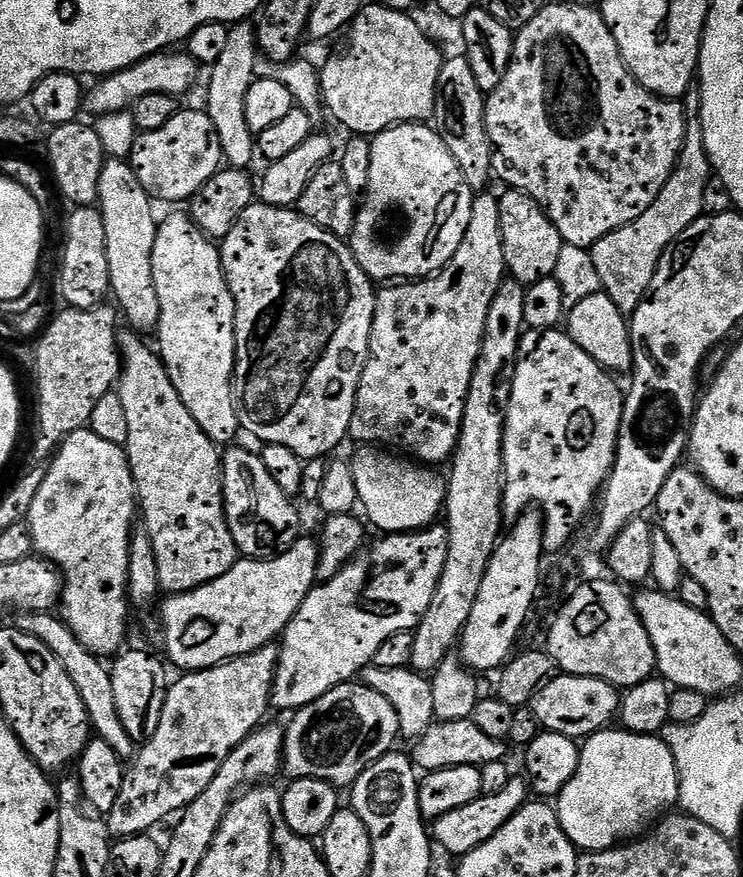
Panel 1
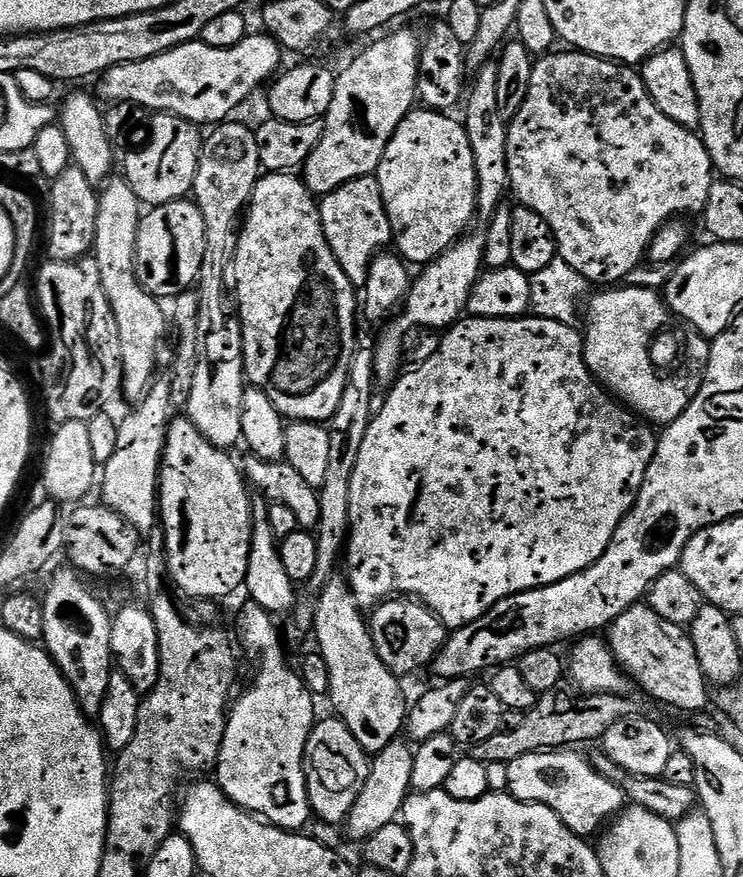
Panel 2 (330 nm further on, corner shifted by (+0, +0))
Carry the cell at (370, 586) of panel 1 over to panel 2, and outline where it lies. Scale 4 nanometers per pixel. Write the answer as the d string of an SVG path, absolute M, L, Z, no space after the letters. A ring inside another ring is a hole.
M529 315L527 318L517 318L515 320L495 320L494 318L478 318L477 316L468 316L461 318L443 333L440 345L432 352L429 360L424 360L417 366L413 372L405 371L395 384L387 389L388 397L384 400L384 405L375 409L370 426L366 430L366 438L362 442L362 450L358 453L358 462L354 466L354 478L350 478L350 522L352 527L348 530L348 547L346 549L346 579L354 598L358 602L361 610L375 609L377 604L384 603L385 600L395 597L397 594L403 594L408 598L415 598L420 603L425 604L431 612L436 613L443 622L444 627L449 630L455 630L482 618L486 610L490 610L502 598L513 596L526 590L534 590L542 586L550 586L554 582L562 582L562 578L570 578L570 574L578 574L586 570L610 546L614 538L614 530L626 518L628 511L634 506L638 494L642 490L642 482L646 470L656 453L657 433L645 421L637 418L625 405L617 402L601 385L595 376L589 372L586 362L584 361L584 338L577 329L570 325L564 325L562 322L541 320L535 315Z

